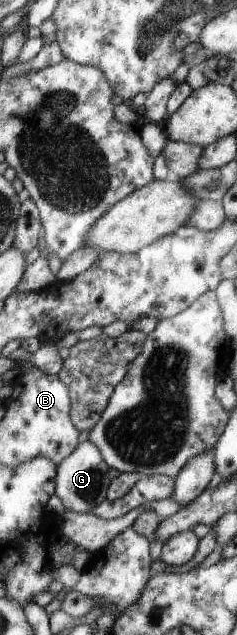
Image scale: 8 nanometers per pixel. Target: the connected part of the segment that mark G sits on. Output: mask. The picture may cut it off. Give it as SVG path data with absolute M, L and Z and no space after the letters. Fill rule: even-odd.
M90 439L84 440L56 465L53 494L61 500L64 510L80 514L88 513L105 499L107 486L111 481L106 474L108 468L98 447Z

